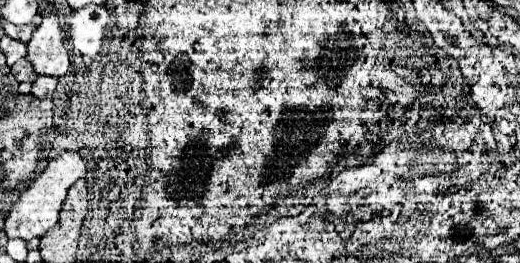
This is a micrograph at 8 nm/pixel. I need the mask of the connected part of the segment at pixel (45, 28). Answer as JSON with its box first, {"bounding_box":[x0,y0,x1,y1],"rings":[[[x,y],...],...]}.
{"bounding_box":[26,16,70,78],"rings":[[[48,16],[32,34],[26,56],[38,74],[60,78],[70,68],[70,54],[64,46],[64,30],[56,24],[54,16]]]}

